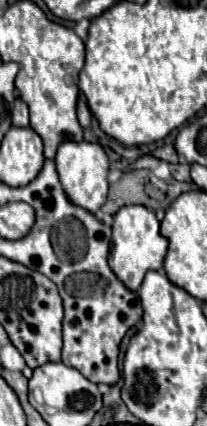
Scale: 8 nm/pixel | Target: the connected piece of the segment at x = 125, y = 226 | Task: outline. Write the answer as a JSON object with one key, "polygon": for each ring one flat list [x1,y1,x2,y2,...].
{"polygon":[[126,205,114,215,112,225,112,247,110,247,110,269,114,275,130,289,138,291,142,285,142,279,146,271,158,271,162,269,164,257,166,257,168,241,160,235,160,223,154,215,154,211,144,209,144,205]]}

